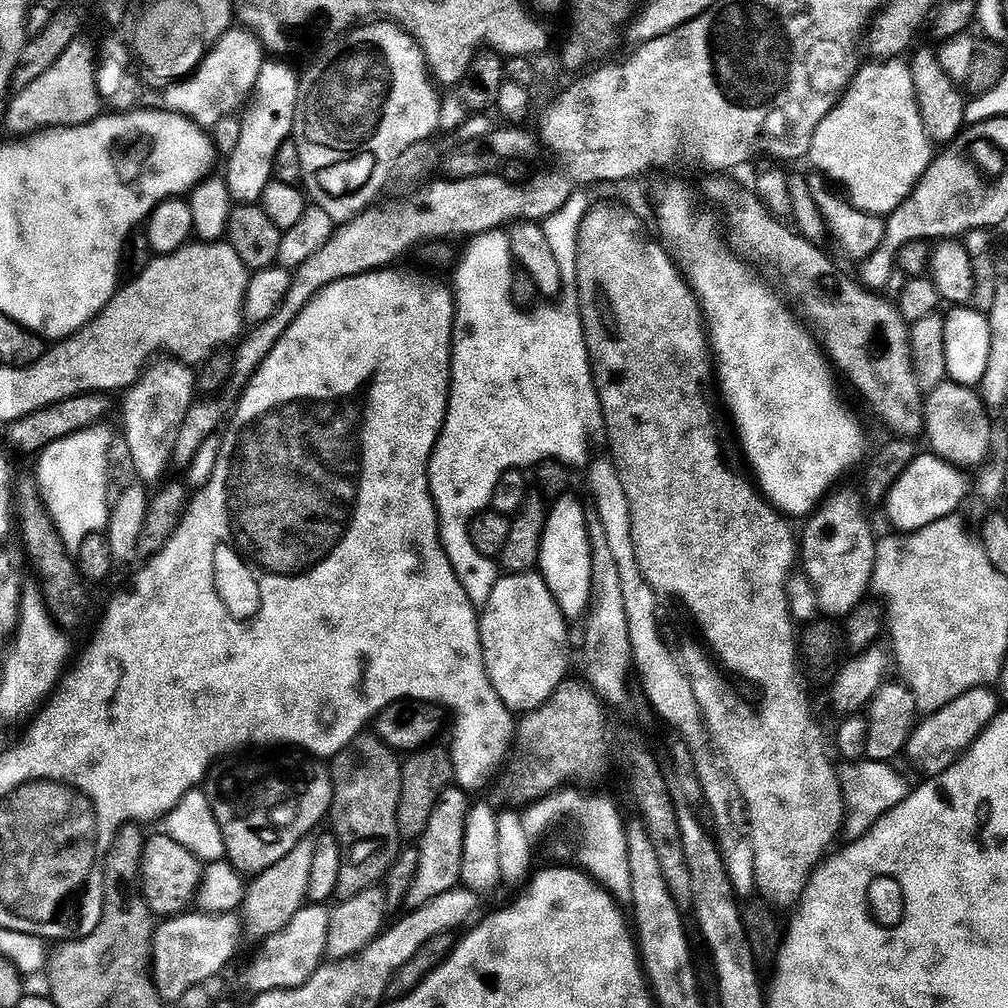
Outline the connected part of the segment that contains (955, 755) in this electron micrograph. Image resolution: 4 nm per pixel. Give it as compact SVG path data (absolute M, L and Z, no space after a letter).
M991 687L975 688L962 698L954 698L942 710L925 715L917 723L913 734L908 739L906 756L909 756L924 774L939 774L948 771L965 752L971 748L973 742L979 738L993 718L998 714L996 708L997 693Z

